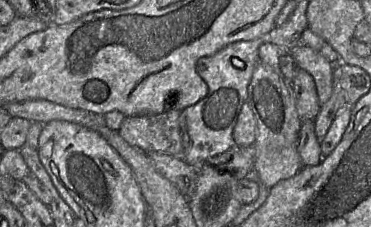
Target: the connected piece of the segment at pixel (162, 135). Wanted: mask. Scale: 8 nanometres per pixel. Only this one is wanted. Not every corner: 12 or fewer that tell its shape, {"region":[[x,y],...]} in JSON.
{"region":[[180,113],[126,116],[118,132],[145,152],[181,158]]}

